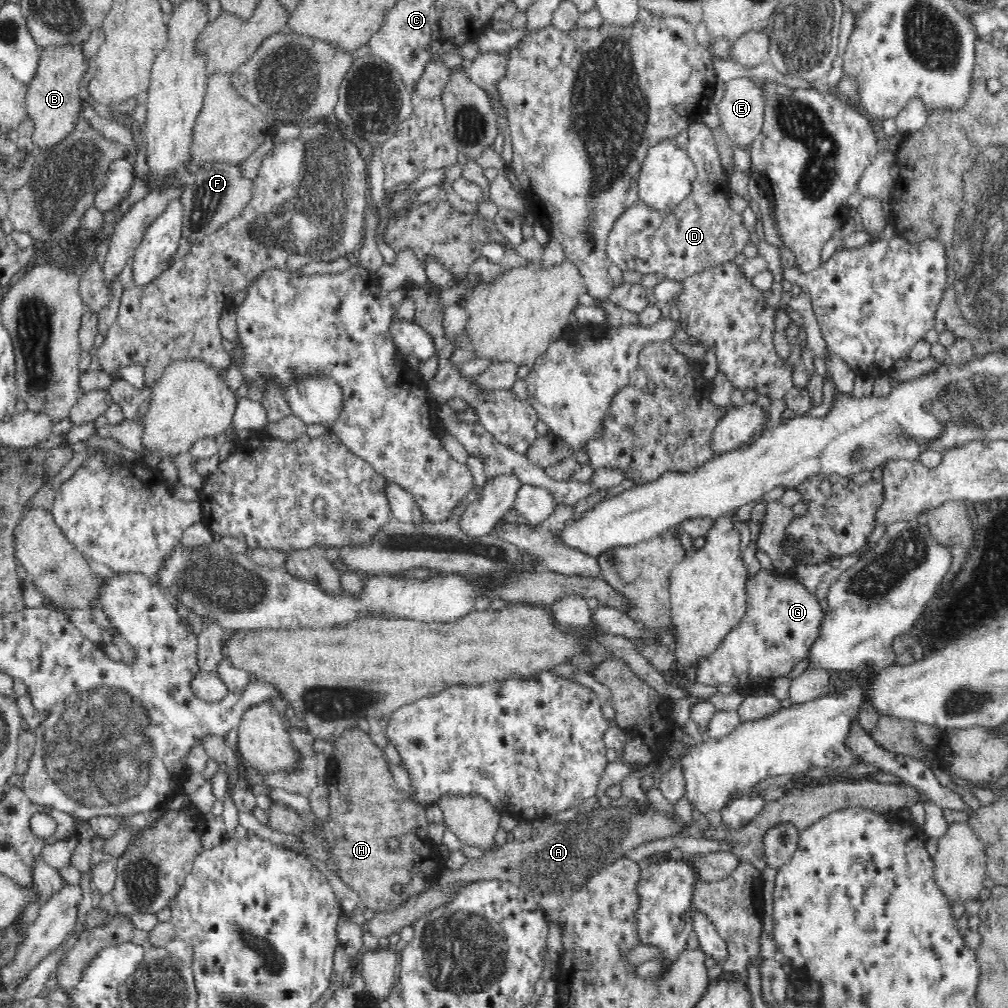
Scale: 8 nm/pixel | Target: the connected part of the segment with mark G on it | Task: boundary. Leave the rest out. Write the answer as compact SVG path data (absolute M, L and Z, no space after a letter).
M774 568L768 570L760 570L754 578L748 578L748 582L746 582L746 592L747 592L747 609L745 615L740 619L740 622L726 634L724 640L715 648L715 651L710 654L710 658L706 658L706 660L702 660L700 664L695 668L696 669L696 682L698 684L702 684L702 686L716 686L719 684L731 684L734 686L740 686L740 684L748 684L748 682L752 682L752 680L772 680L772 678L778 678L778 676L786 676L790 671L792 671L793 667L799 662L803 661L810 655L810 648L816 640L818 640L818 636L820 636L822 624L824 622L825 613L822 611L819 603L819 599L816 593L810 592L803 584L796 581L795 577L792 573L779 573Z

